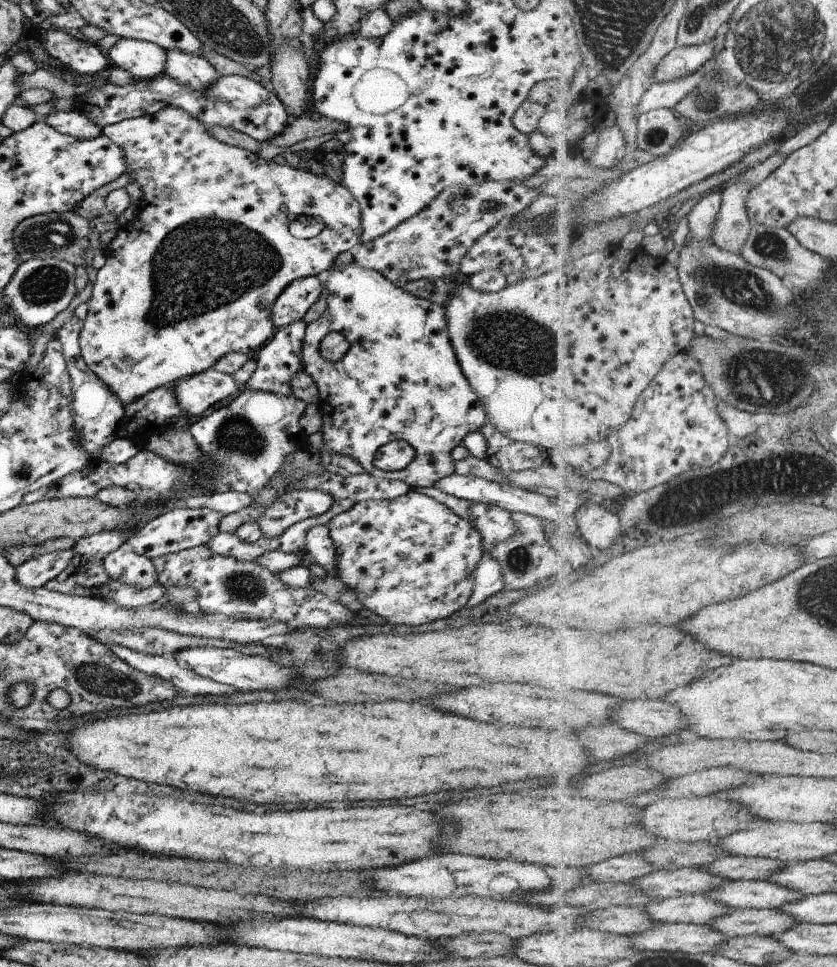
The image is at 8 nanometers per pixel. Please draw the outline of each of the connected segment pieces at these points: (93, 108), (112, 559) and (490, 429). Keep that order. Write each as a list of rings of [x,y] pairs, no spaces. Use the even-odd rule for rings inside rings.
[[[164,73],[157,74],[149,80],[135,79],[133,84],[126,86],[113,86],[107,83],[76,96],[73,105],[74,111],[85,116],[99,129],[125,119],[151,116],[166,107],[181,108],[206,128],[233,128],[234,131],[241,132],[242,135],[249,136],[261,144],[281,134],[290,120],[272,90],[236,74],[223,76],[218,73],[217,80],[213,80],[213,84],[201,90],[193,90],[183,84],[177,84],[177,80],[169,78]]]
[[[125,545],[109,552],[101,565],[110,580],[137,590],[149,588],[157,580],[152,560],[135,554]]]
[[[489,422],[483,424],[478,432],[483,436],[487,446],[485,460],[493,468],[507,472],[515,471],[521,474],[523,470],[537,468],[537,466],[540,466],[544,462],[544,451],[539,450],[530,443],[510,440],[507,436],[501,434],[499,430],[496,430]]]

